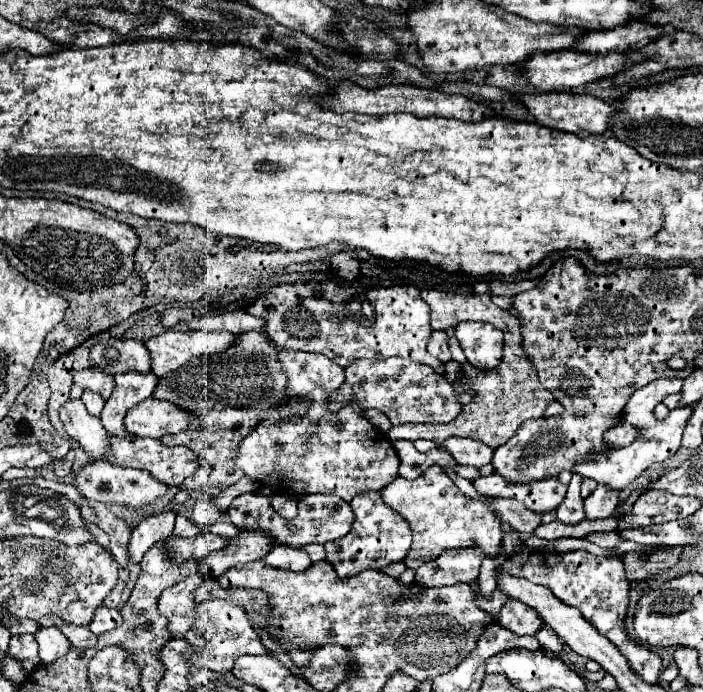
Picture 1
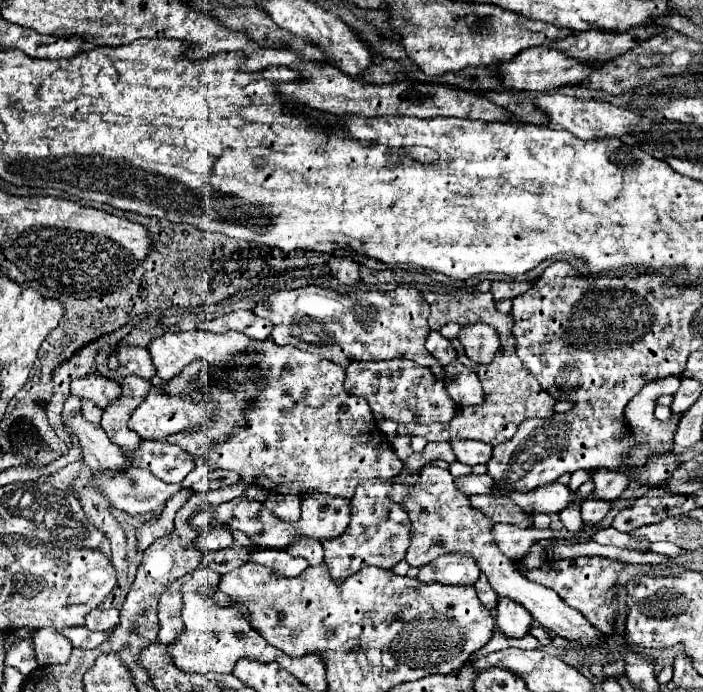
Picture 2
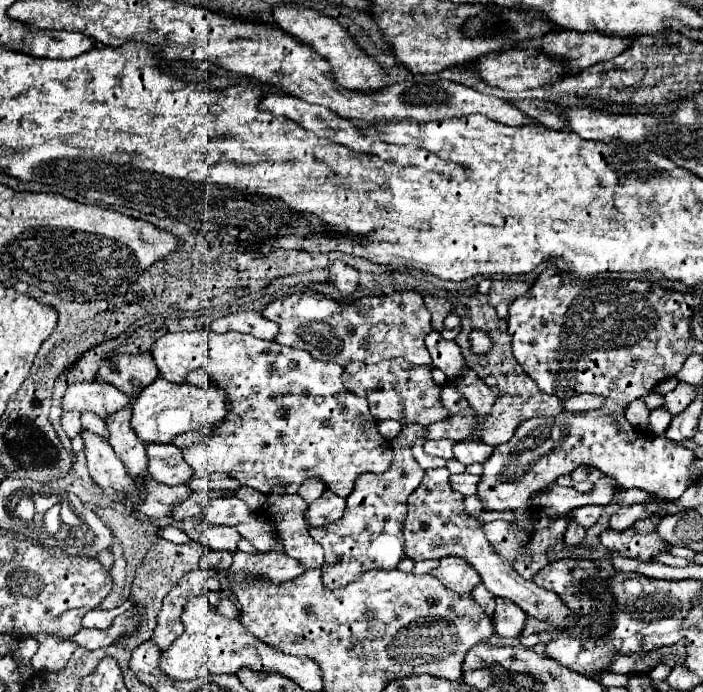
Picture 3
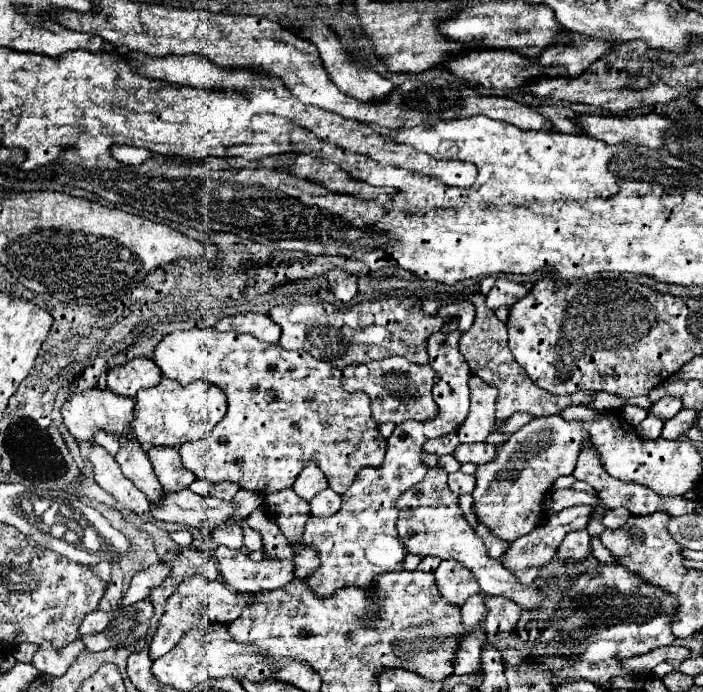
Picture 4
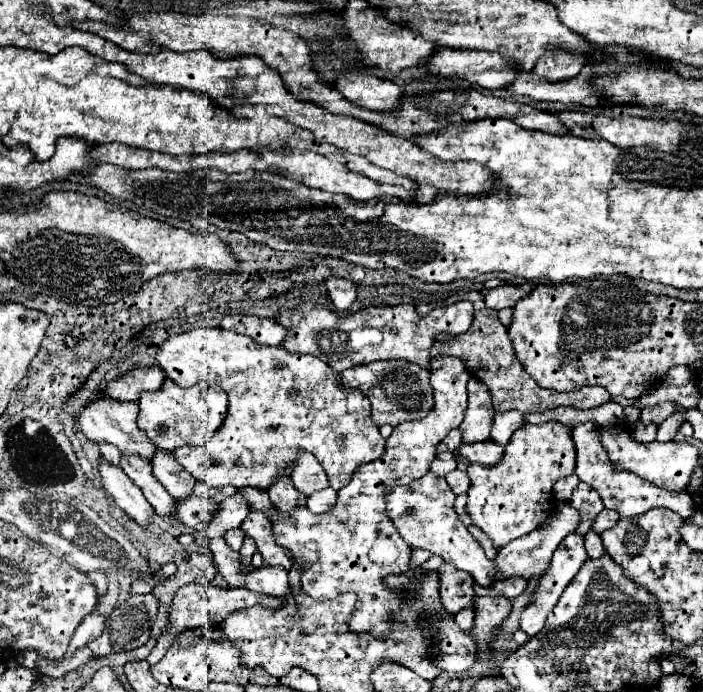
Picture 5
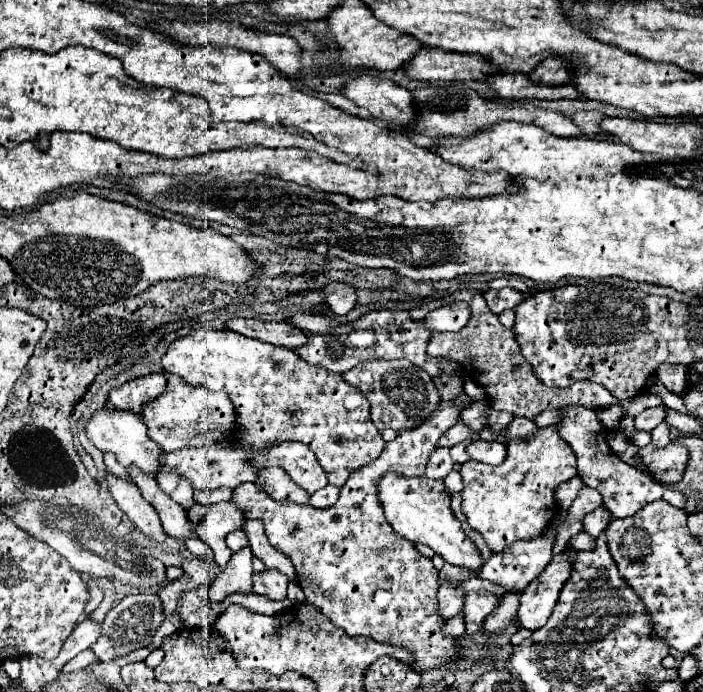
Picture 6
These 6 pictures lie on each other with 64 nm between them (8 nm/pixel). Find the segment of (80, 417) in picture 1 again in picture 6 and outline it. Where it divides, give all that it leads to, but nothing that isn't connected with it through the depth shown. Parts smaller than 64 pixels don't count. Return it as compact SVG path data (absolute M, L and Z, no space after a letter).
M106 472L106 482L108 482L108 490L112 494L112 498L116 500L116 504L126 512L126 516L152 540L156 542L164 542L164 530L160 524L160 518L156 514L156 510L152 508L152 504L148 504L138 486L134 482L128 482L124 478L118 478L110 472Z

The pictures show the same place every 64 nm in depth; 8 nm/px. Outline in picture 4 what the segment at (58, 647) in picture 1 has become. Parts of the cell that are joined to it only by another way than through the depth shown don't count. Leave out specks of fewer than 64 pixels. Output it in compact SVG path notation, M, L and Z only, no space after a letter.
M74 640L72 644L56 650L54 646L50 646L48 642L40 644L36 654L34 654L34 660L32 660L32 666L40 672L40 674L50 674L50 676L62 676L72 660L76 660L76 656L84 650L84 644L80 644L80 640Z

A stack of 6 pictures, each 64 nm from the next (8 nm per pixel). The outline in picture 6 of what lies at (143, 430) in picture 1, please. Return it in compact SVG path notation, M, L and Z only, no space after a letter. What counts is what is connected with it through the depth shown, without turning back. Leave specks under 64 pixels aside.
M168 376L166 390L142 406L142 422L148 426L148 436L162 448L174 452L180 448L200 448L216 440L224 440L232 432L232 402L228 394L214 392L204 386L188 386L180 376Z

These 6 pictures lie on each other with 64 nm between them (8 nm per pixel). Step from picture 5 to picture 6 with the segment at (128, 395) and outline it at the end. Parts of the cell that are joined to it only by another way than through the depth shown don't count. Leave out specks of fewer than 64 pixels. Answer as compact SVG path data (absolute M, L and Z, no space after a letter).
M154 372L154 374L134 378L118 388L112 388L108 392L108 400L114 408L128 408L138 414L142 404L160 396L164 388L166 388L164 372Z

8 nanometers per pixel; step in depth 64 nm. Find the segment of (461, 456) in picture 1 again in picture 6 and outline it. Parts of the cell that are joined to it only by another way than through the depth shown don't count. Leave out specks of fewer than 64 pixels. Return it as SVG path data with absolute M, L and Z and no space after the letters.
M472 440L466 444L466 452L476 462L498 466L504 462L506 444L496 442L496 440Z

